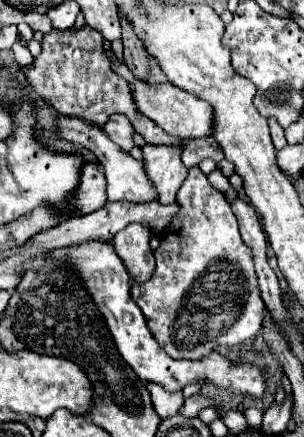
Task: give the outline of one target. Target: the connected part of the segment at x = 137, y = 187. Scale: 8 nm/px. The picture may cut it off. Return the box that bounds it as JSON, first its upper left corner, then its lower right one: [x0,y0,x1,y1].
[58,116,156,202]

